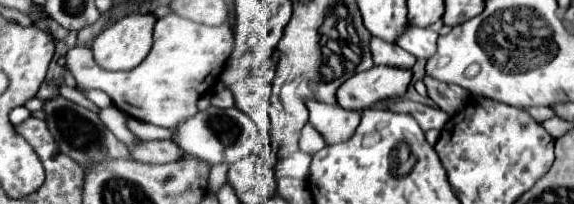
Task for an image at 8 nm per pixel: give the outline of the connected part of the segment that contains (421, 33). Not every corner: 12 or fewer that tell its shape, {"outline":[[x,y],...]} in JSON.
{"outline":[[408,23],[396,39],[418,59],[436,53],[436,31]]}

